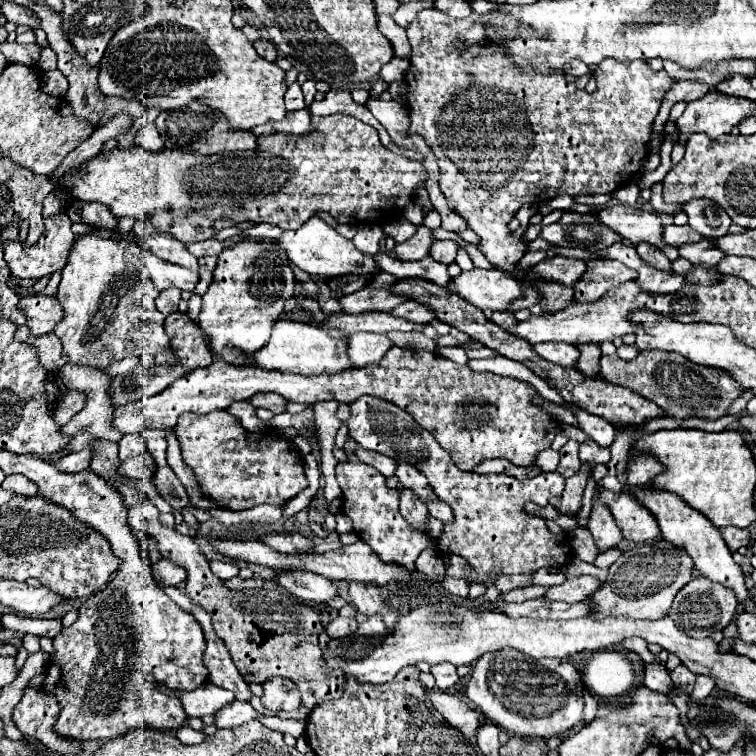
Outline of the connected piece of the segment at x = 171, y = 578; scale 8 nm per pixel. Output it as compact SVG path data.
M170 559L158 561L152 567L152 575L156 581L162 581L164 585L176 585L178 587L182 581L186 581L186 571L180 565L172 563Z

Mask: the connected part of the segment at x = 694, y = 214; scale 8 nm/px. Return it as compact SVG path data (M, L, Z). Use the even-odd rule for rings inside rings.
M692 199L686 205L682 205L682 211L690 219L688 225L708 239L718 239L726 235L732 223L726 211L710 199Z

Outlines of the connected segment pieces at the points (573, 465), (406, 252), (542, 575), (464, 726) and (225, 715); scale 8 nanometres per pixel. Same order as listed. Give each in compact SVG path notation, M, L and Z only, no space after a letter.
M568 441L568 443L560 449L560 465L558 465L558 473L560 473L564 479L568 479L568 477L572 477L578 469L580 469L578 443L576 443L576 441Z
M420 225L416 235L410 237L408 241L404 241L404 243L396 243L392 253L400 261L420 261L428 255L428 249L430 249L432 243L434 243L434 239L430 237L430 229Z
M540 569L538 573L534 573L534 585L560 585L564 581L564 573L562 571L548 571L548 569Z
M426 689L426 695L432 701L432 705L436 707L436 711L440 711L442 717L452 727L456 727L464 737L476 735L476 731L480 727L478 715L464 701L460 701L454 695L448 695L448 693L438 693L434 689Z
M232 701L228 707L224 707L224 711L218 711L214 715L216 719L216 727L224 729L224 727L236 727L248 721L254 721L258 715L258 711L250 705L250 703L242 703L242 701Z

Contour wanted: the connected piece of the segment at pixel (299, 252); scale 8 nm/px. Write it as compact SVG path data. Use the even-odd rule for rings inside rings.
M310 217L300 229L296 231L284 231L278 237L280 247L286 251L288 259L298 265L302 271L310 275L326 275L326 277L338 277L338 275L348 275L348 273L378 273L378 265L374 263L372 257L362 255L354 243L340 233L336 233L334 227L330 227L326 221L320 217Z

